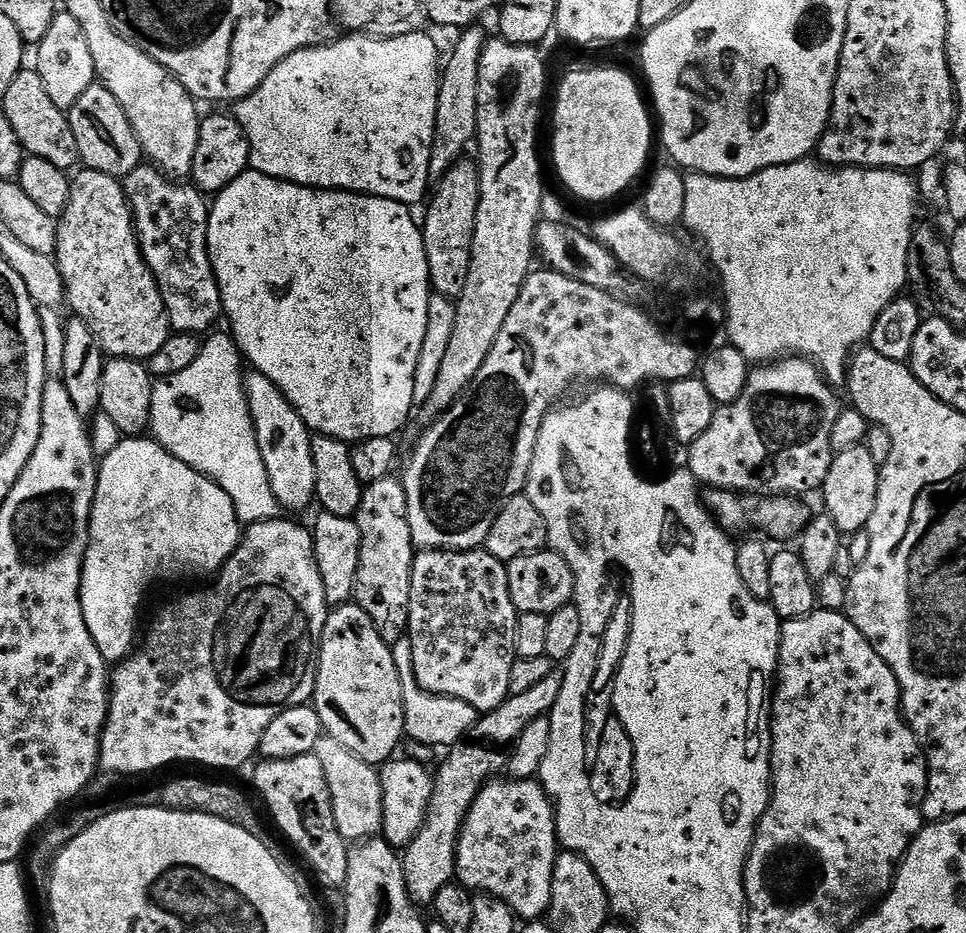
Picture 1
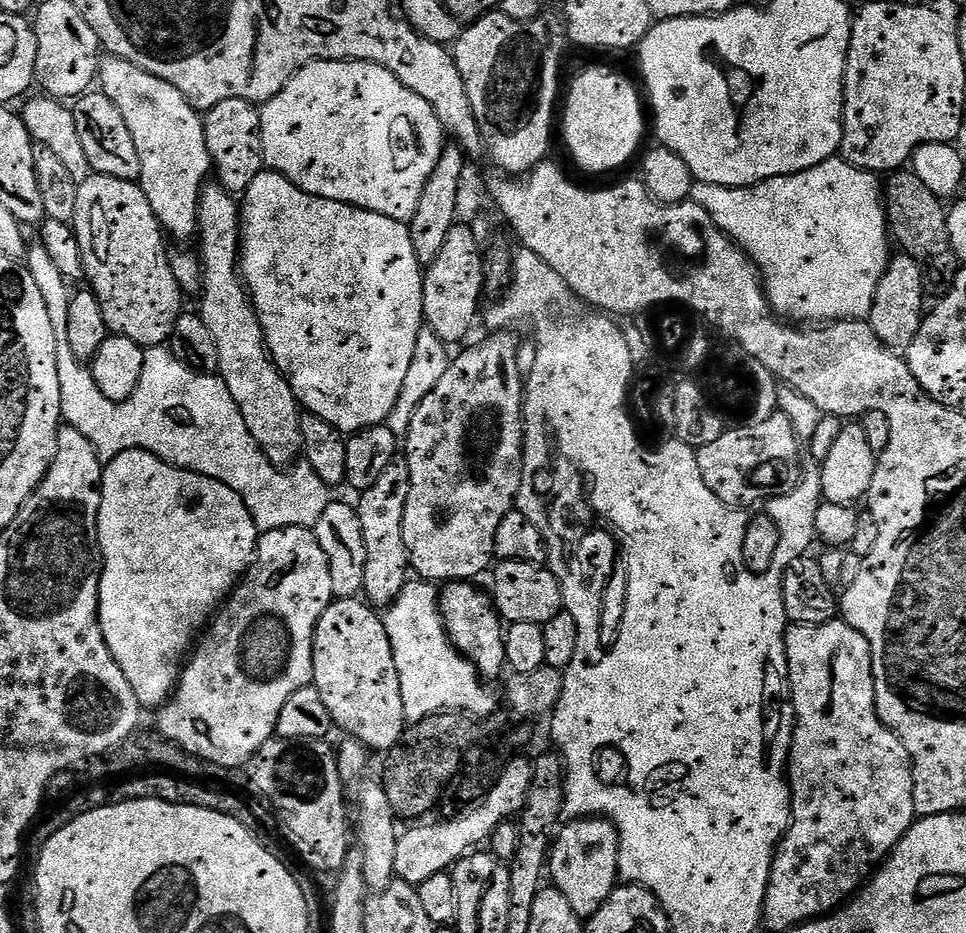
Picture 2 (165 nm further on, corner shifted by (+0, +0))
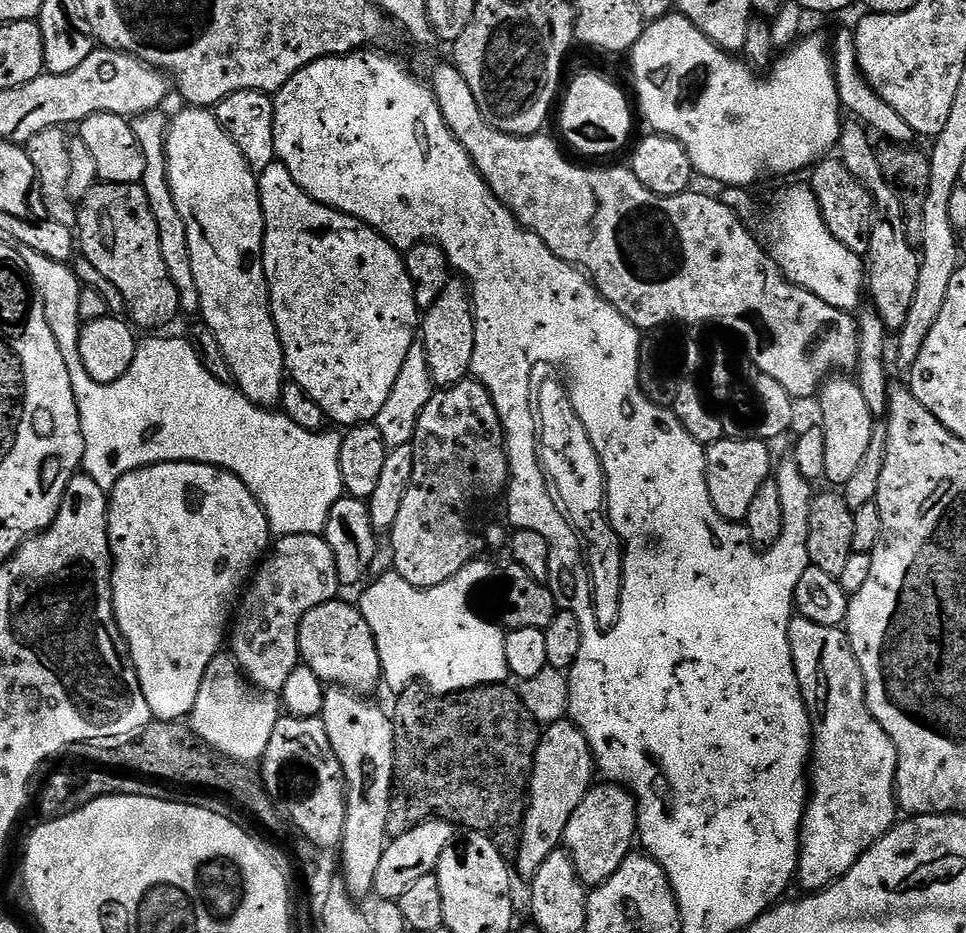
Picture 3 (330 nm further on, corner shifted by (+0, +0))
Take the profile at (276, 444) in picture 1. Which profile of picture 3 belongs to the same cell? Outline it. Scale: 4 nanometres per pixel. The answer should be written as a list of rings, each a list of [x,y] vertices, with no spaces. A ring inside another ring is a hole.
[[[181,107],[181,112],[171,117],[166,138],[166,162],[168,163],[168,181],[170,190],[174,194],[174,206],[178,206],[178,214],[182,214],[182,222],[186,222],[186,242],[190,246],[190,266],[194,266],[194,282],[198,282],[198,298],[200,299],[199,315],[202,323],[218,338],[218,346],[222,346],[222,354],[226,354],[226,362],[236,379],[235,387],[250,402],[260,408],[275,409],[280,402],[280,395],[286,383],[286,369],[284,367],[284,351],[282,342],[278,338],[278,330],[274,326],[272,317],[272,303],[268,297],[268,279],[264,273],[264,215],[260,201],[260,181],[257,173],[242,158],[242,150],[234,146],[234,138],[222,130],[215,111],[207,108]]]

